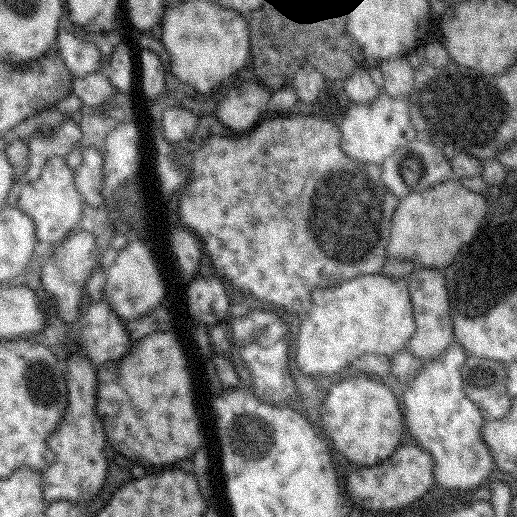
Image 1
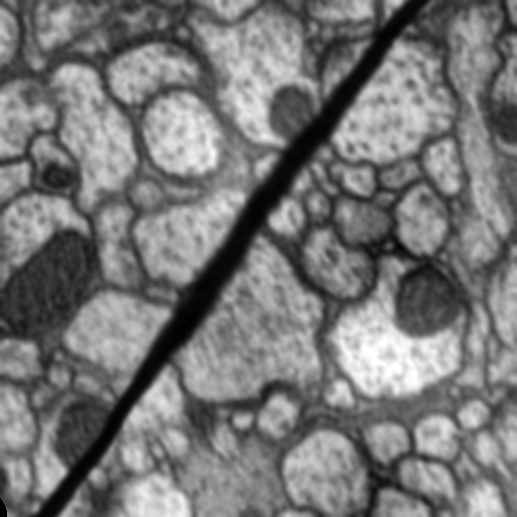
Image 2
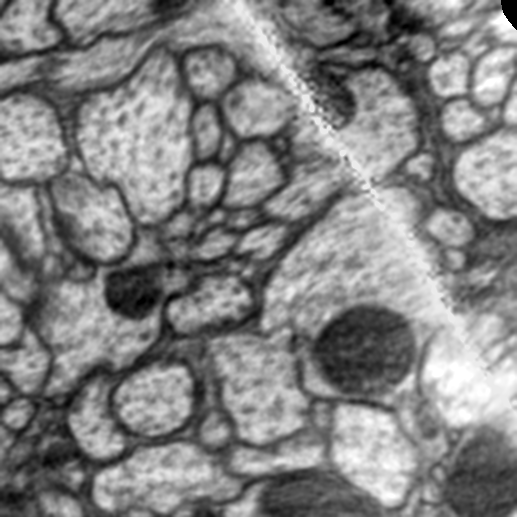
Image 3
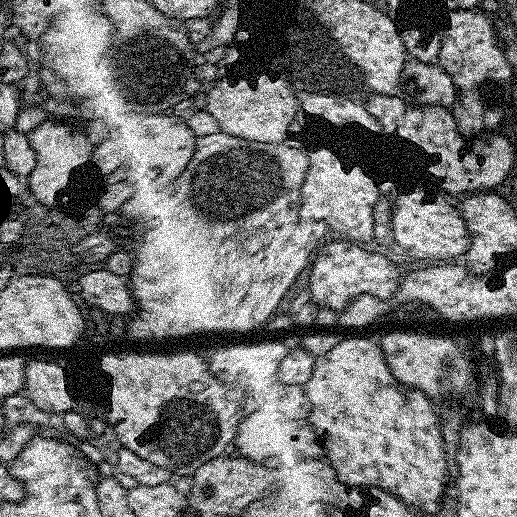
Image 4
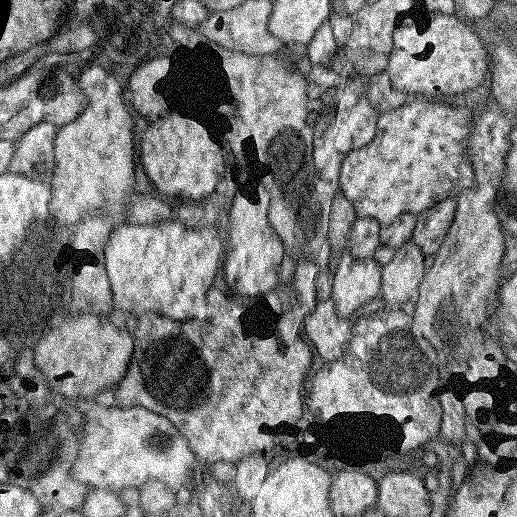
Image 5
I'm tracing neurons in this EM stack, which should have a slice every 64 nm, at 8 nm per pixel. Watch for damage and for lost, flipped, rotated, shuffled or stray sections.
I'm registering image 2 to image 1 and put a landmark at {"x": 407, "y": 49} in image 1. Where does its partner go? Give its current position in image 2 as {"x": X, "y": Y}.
{"x": 127, "y": 478}

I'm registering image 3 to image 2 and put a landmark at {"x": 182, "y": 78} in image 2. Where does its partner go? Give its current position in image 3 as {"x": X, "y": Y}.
{"x": 100, "y": 400}

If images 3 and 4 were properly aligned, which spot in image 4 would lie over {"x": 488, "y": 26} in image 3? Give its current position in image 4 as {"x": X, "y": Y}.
{"x": 7, "y": 421}

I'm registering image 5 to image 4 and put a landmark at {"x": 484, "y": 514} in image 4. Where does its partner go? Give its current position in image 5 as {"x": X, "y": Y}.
{"x": 451, "y": 70}

